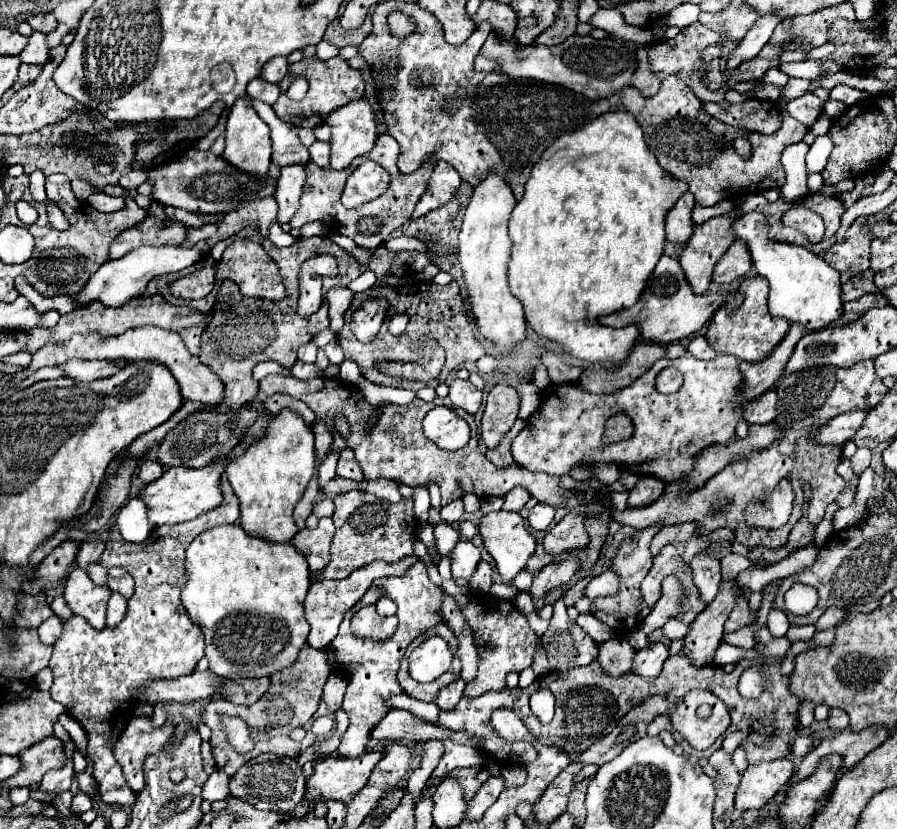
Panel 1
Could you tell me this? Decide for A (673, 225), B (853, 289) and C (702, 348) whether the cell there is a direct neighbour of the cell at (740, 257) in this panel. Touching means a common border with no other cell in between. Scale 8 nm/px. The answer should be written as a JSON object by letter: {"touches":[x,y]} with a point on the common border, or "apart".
{"A":"apart","B":"apart","C":"apart"}

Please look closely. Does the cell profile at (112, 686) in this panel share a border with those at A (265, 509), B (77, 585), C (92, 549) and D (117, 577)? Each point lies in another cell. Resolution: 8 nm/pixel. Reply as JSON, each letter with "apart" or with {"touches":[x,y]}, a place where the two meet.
{"A":{"touches":[235,496]},"B":{"touches":[88,622]},"C":{"touches":[102,552]},"D":{"touches":[129,574]}}

